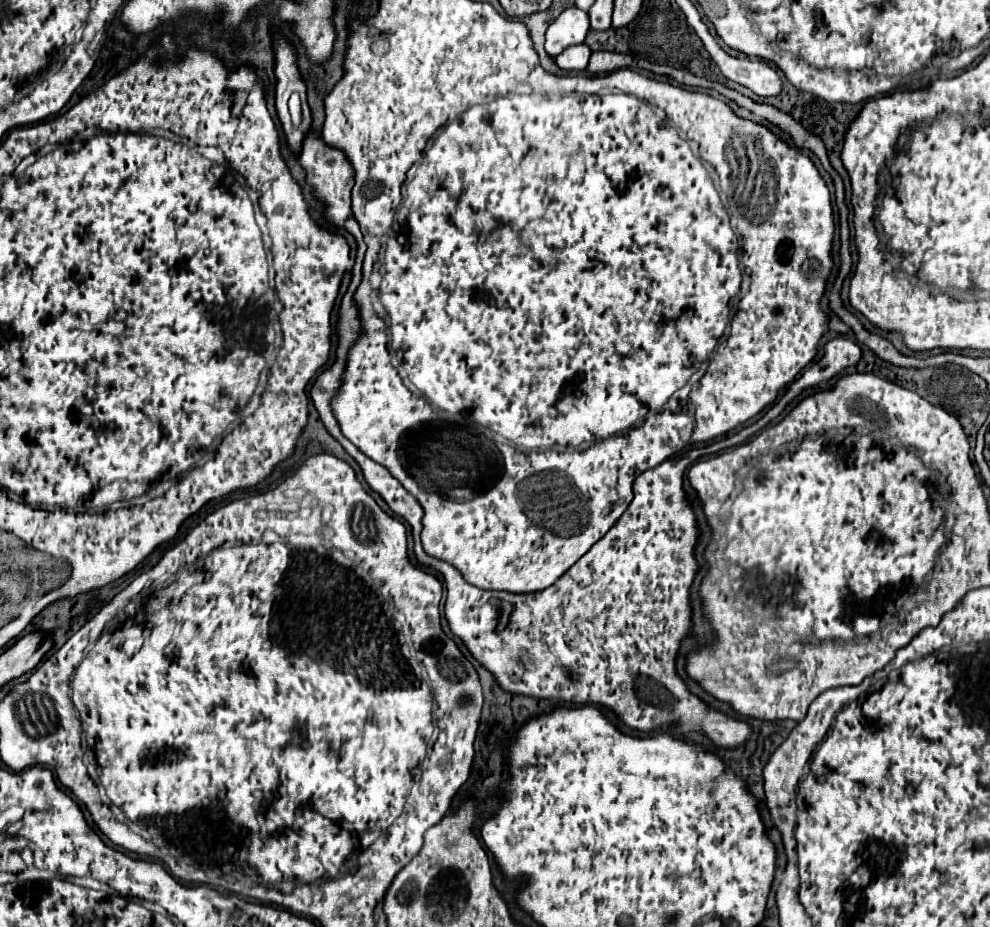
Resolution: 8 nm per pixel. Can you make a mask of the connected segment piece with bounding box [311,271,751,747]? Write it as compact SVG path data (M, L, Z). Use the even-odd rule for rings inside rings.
M355 271L341 305L337 361L331 369L317 377L311 389L311 399L327 431L359 463L367 485L383 497L393 513L413 527L415 555L419 563L443 573L447 587L445 615L453 635L465 641L473 657L493 671L497 683L509 693L523 693L535 699L561 699L579 705L601 705L613 709L619 719L623 715L621 721L629 715L637 715L633 721L625 721L625 725L643 733L667 723L677 723L679 733L701 729L717 747L743 745L751 735L751 727L713 711L699 697L687 691L675 671L679 641L691 627L689 589L697 573L693 547L699 531L695 513L683 491L683 473L691 465L689 455L683 451L659 467L639 475L633 485L635 499L621 515L619 523L615 523L609 535L595 543L591 551L551 587L523 595L497 593L497 597L473 587L453 565L423 551L423 507L419 507L419 501L409 495L409 491L393 475L389 475L383 465L363 455L341 433L331 411L331 399L339 389L347 367L349 349L361 333L361 317L353 301L359 281L361 273ZM681 501L685 501L683 507L679 505ZM677 507L689 511L679 511ZM513 663L517 663L517 677L511 675L515 673Z

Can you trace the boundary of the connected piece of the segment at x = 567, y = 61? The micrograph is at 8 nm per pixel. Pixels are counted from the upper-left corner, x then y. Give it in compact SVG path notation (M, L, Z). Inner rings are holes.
M579 43L575 47L567 47L559 57L555 57L555 63L563 71L583 71L589 63L591 49L585 43Z

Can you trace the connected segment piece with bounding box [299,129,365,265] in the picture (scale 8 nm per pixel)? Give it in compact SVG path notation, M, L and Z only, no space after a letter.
M309 129L309 133L305 135L303 139L303 151L301 151L301 157L299 157L301 165L305 167L307 171L307 181L313 185L315 189L315 195L327 203L325 207L325 215L337 225L337 227L343 227L347 229L357 245L359 245L359 255L357 255L357 265L363 261L363 253L365 253L365 243L363 243L363 235L359 231L359 223L357 219L353 217L351 213L351 187L355 185L353 183L353 173L351 171L351 163L347 163L347 155L343 155L343 151L323 143L323 137L317 135L313 129Z

